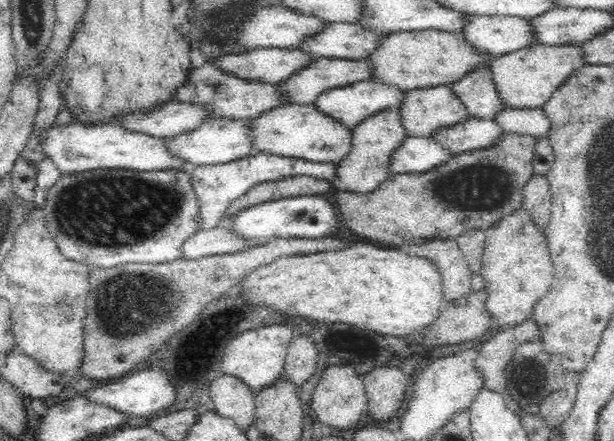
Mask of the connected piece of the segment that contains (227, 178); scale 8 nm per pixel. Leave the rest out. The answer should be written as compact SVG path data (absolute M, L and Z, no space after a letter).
M258 153L226 164L200 165L190 171L194 190L201 205L201 230L210 230L220 221L228 205L246 191L261 183L281 181L286 177L312 177L333 184L337 180L337 165L331 162L310 162L303 158L288 158L270 153Z

